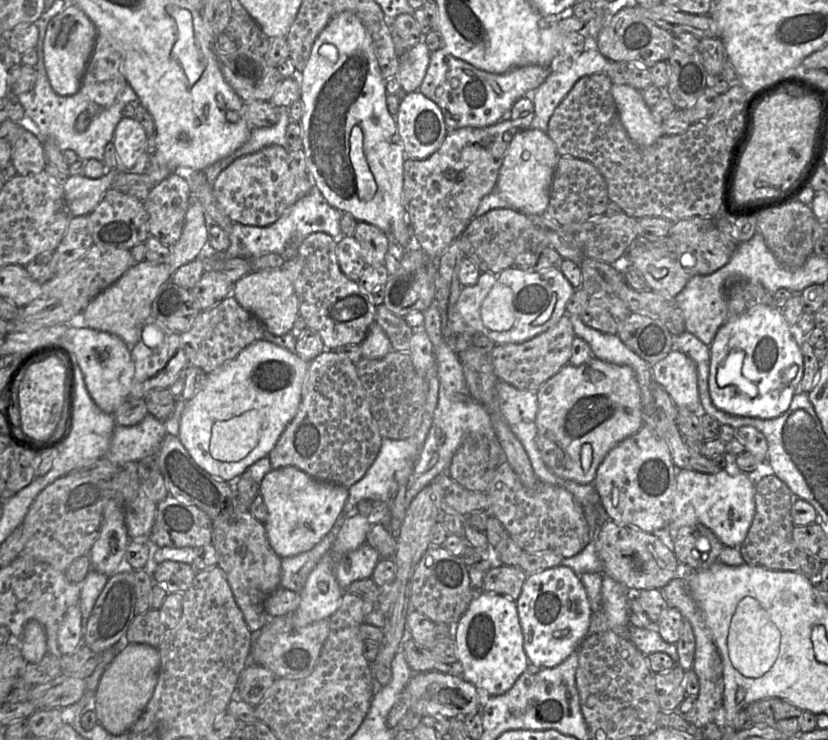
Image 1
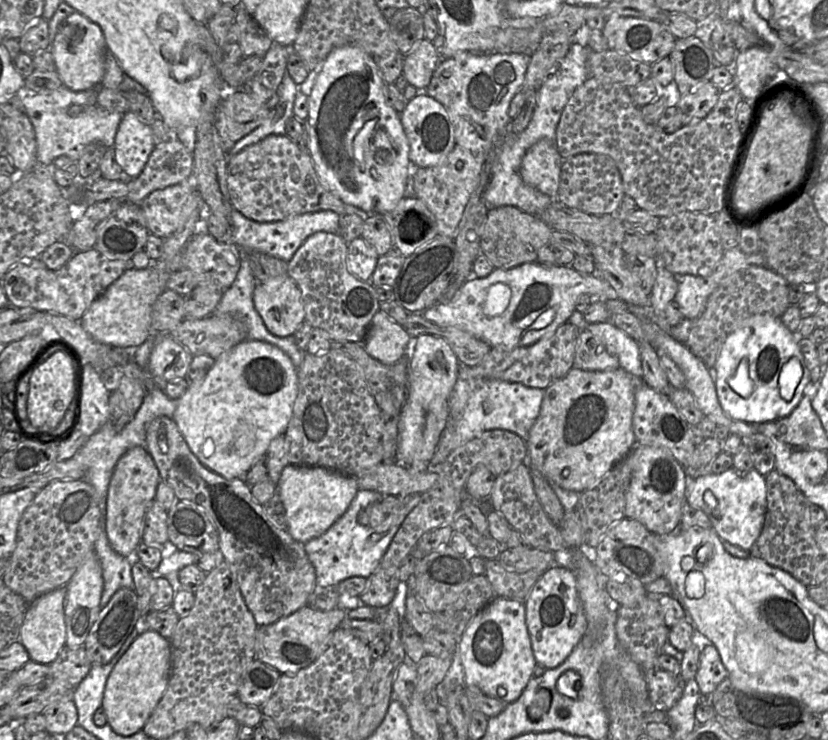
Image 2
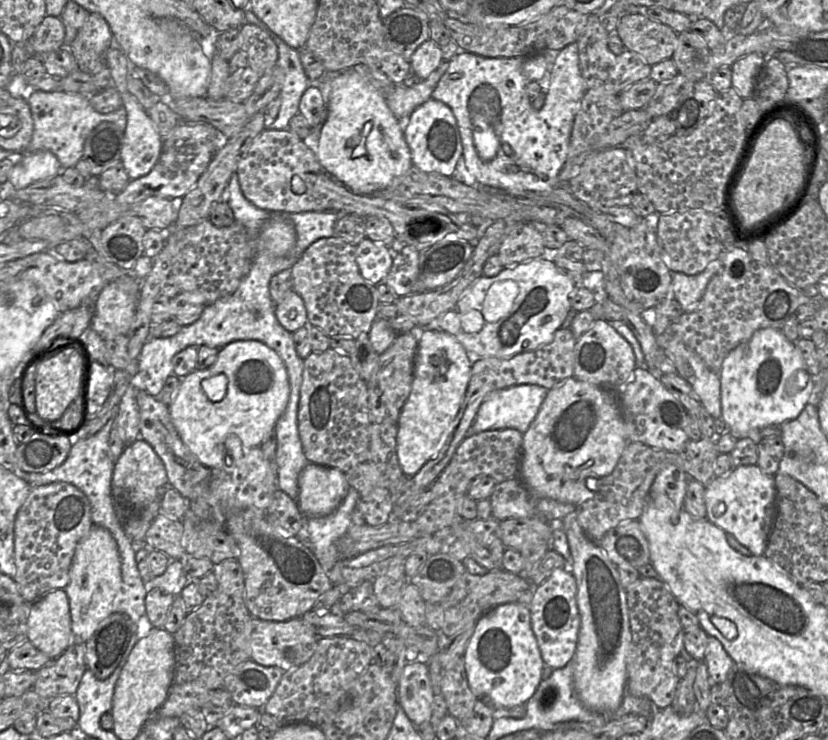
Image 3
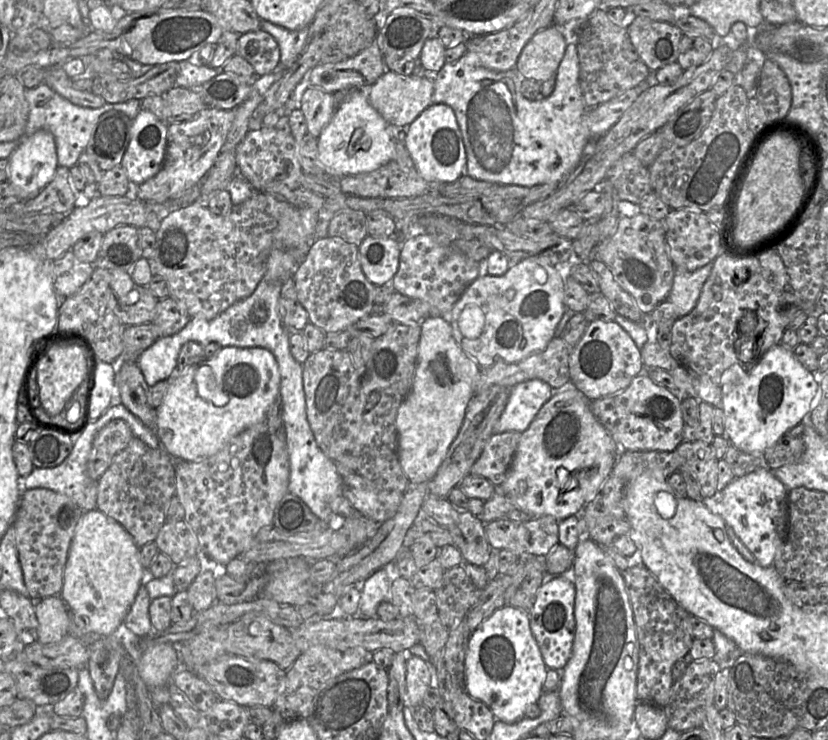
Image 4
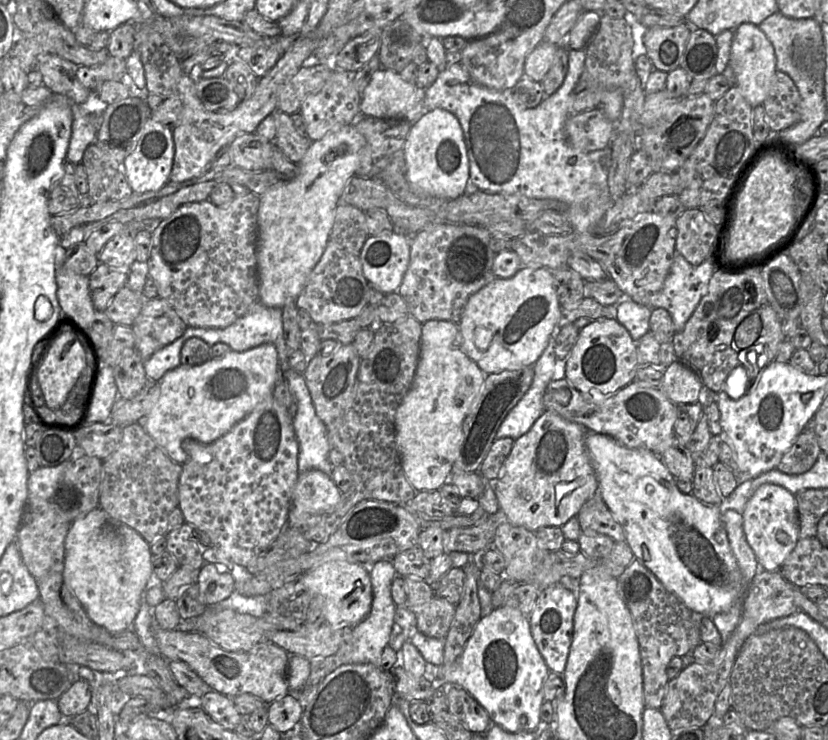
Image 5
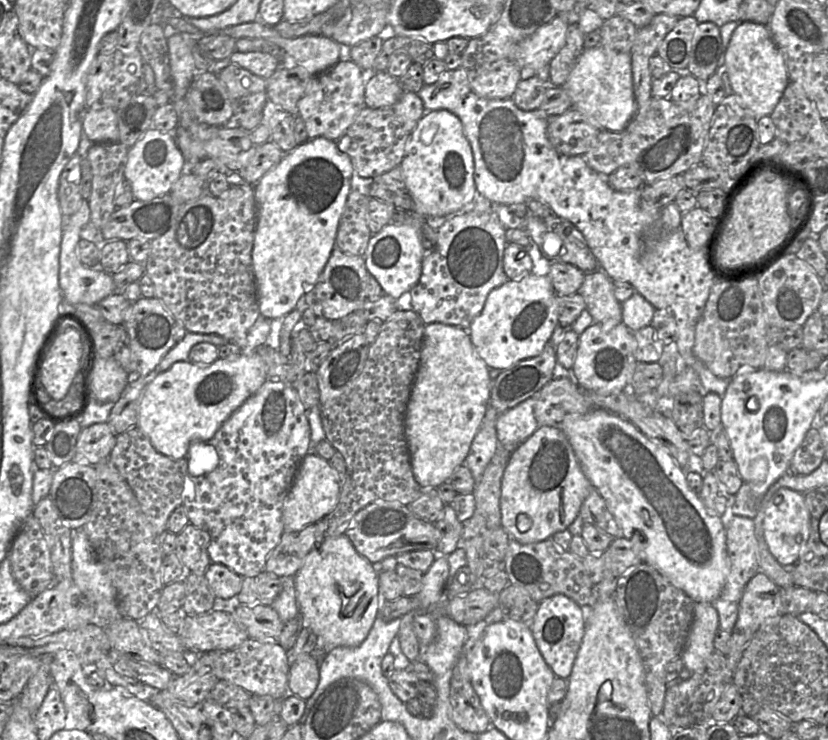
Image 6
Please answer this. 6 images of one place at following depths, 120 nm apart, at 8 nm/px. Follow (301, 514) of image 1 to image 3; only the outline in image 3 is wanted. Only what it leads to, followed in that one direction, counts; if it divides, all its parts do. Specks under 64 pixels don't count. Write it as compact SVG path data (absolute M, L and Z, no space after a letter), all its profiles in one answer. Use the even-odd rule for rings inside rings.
M308 463L298 476L297 503L306 517L322 517L332 513L347 495L350 484L345 472Z

